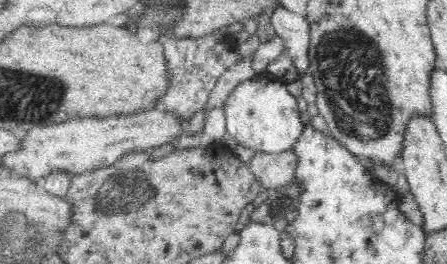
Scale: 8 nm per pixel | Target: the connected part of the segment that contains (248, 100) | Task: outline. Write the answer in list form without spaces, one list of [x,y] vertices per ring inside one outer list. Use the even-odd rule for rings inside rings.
[[[269,72],[256,73],[255,76],[251,76],[251,78],[245,78],[245,80],[241,80],[229,94],[227,94],[227,98],[222,105],[222,113],[224,116],[224,120],[226,121],[226,132],[228,132],[235,140],[237,140],[238,144],[241,146],[245,146],[245,148],[251,149],[254,152],[265,152],[269,154],[275,154],[279,152],[283,152],[283,150],[289,149],[293,145],[297,144],[299,138],[303,136],[305,132],[305,125],[301,123],[301,106],[299,106],[299,102],[297,102],[297,97],[291,95],[289,92],[289,86],[287,85],[289,80],[285,79],[285,75],[275,75]]]

